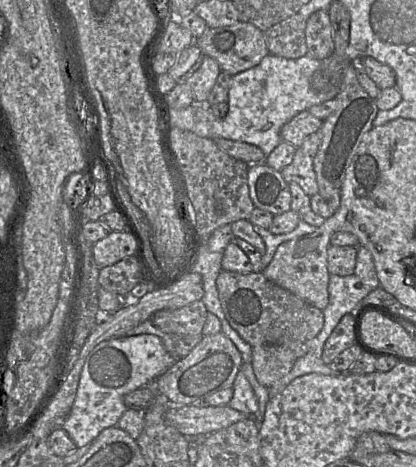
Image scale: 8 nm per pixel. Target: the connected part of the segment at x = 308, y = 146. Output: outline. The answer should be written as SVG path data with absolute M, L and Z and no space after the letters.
M319 132L309 135L297 148L293 161L280 171L287 184L297 183L310 197L319 193L314 158L320 144Z

